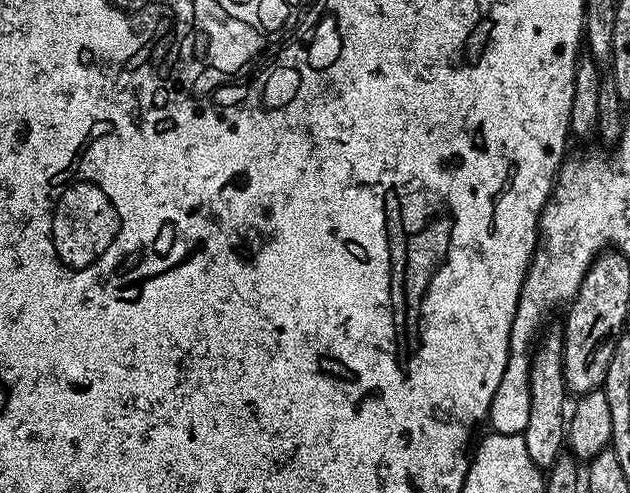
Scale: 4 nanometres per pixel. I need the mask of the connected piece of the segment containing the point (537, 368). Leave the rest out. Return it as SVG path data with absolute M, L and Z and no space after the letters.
M559 333L546 335L544 334L538 340L531 356L529 425L525 425L522 434L525 449L529 449L529 457L533 457L533 465L537 465L540 469L550 469L557 461L557 457L564 454L565 412L569 407L569 392L565 381L565 369L563 368L563 337Z

